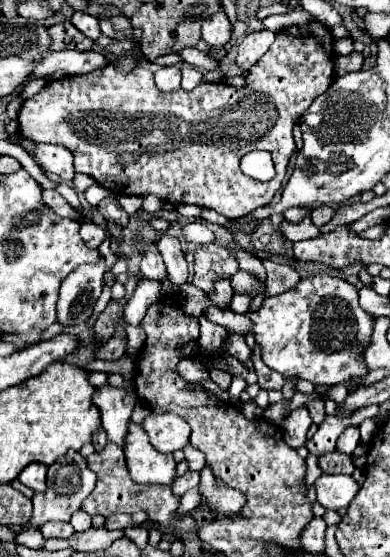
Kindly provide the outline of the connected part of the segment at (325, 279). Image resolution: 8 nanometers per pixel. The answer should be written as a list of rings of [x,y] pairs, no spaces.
[[[330,274],[302,278],[292,290],[268,296],[256,312],[234,314],[232,310],[208,306],[204,316],[214,324],[220,322],[220,326],[230,328],[232,332],[254,332],[254,338],[264,352],[264,364],[282,376],[300,376],[318,386],[334,386],[348,378],[368,374],[362,356],[370,344],[374,316],[360,308],[358,290],[342,278]]]

